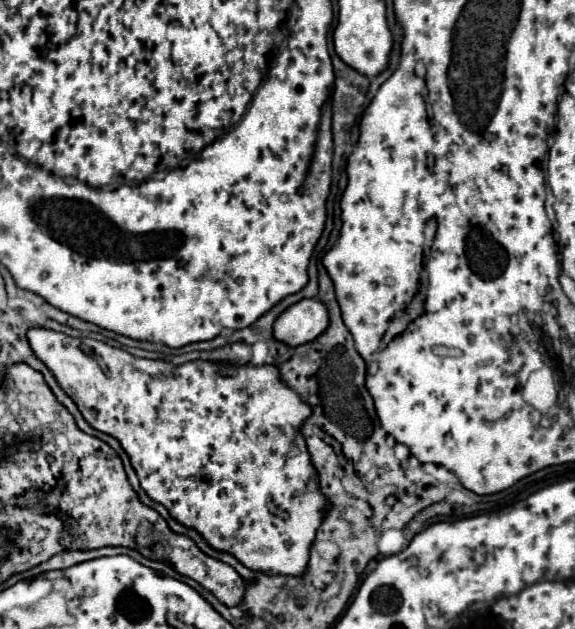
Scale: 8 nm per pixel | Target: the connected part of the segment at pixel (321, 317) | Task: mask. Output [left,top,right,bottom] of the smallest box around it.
[274,298,330,346]

